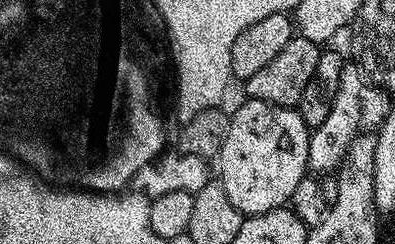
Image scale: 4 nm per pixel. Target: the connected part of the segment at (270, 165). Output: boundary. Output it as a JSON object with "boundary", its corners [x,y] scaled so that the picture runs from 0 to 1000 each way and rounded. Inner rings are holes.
{"boundary":[[[633,402],[618,414],[597,459],[582,463],[580,549],[549,643],[549,738],[562,754],[570,795],[580,795],[580,828],[590,828],[590,844],[600,844],[600,861],[618,889],[630,889],[714,852],[734,824],[742,779],[752,779],[752,746],[762,746],[762,730],[780,717],[777,652],[787,566],[777,504],[767,496],[754,451],[691,434],[681,418]]]}

